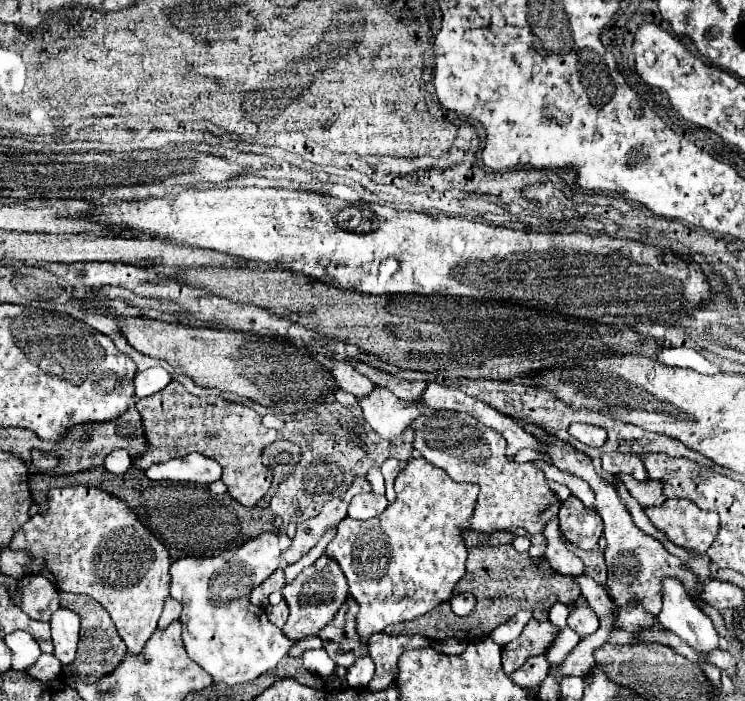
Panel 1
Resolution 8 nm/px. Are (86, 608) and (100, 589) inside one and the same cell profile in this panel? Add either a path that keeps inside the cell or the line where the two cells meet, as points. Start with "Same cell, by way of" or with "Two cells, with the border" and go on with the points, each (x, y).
Two cells, with the border (59, 592), (89, 595), (89, 598), (95, 599), (100, 603), (110, 614), (118, 630), (118, 635), (124, 640), (127, 652)

